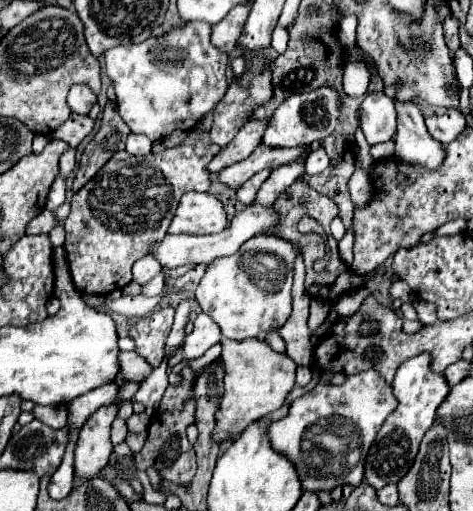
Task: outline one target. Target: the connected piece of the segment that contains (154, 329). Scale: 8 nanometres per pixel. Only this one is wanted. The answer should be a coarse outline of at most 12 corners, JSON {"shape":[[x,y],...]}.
{"shape":[[164,307],[130,325],[136,353],[156,369],[172,329]]}

